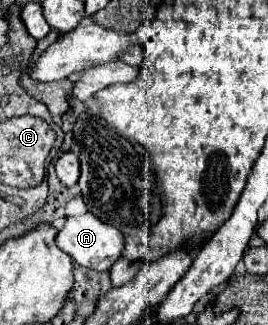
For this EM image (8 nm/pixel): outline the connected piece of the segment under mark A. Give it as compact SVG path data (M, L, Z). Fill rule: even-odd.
M84 213L80 217L68 217L66 225L60 229L56 237L56 243L62 251L66 251L74 259L74 263L94 269L94 271L108 271L120 259L122 249L124 249L122 233L114 229L114 225L100 221L92 213Z

